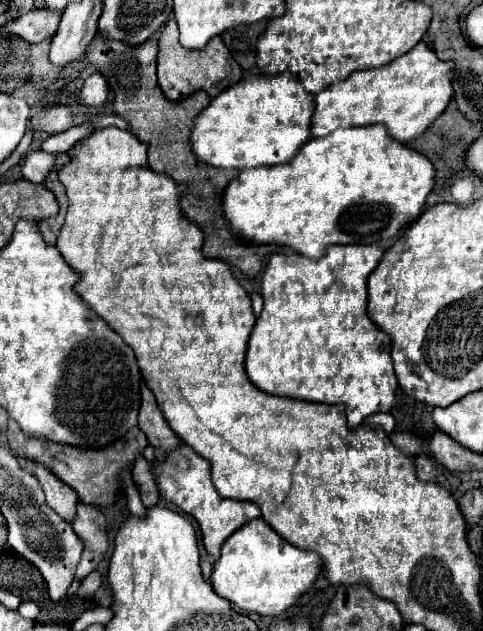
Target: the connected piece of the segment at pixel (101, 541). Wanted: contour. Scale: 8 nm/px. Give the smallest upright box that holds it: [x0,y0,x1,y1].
[73,504,109,580]

